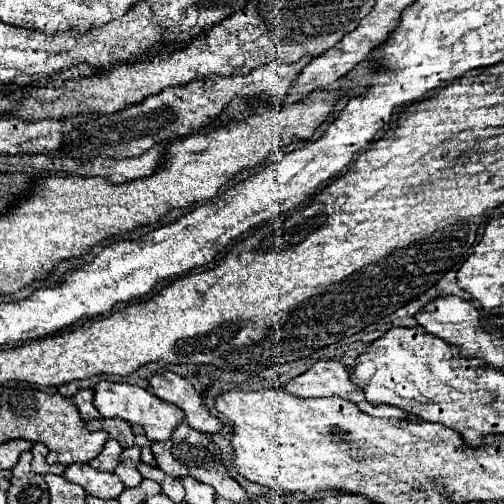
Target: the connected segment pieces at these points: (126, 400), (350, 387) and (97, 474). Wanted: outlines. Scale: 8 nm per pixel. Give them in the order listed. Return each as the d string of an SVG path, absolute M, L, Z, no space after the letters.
M99 381L95 387L95 401L93 405L97 411L107 417L107 419L125 419L131 425L141 425L145 429L145 435L149 441L167 441L169 435L173 435L175 427L185 421L185 413L161 399L157 399L151 391L129 385L129 383L109 383L109 381Z
M319 361L315 363L309 371L305 371L303 375L291 379L289 383L283 385L283 389L291 395L297 395L297 397L341 397L341 399L347 399L347 401L353 401L363 413L371 415L371 417L385 417L385 419L391 419L391 417L397 417L397 419L407 419L411 423L419 423L421 419L417 419L415 415L409 415L405 411L401 411L399 407L389 407L389 405L371 405L363 399L363 391L359 385L355 385L349 377L349 371L345 365L341 363L335 363L335 361Z
M87 463L69 465L65 471L65 479L81 485L89 495L101 497L101 499L117 499L117 495L121 495L121 491L125 489L121 479L115 473L95 471Z

